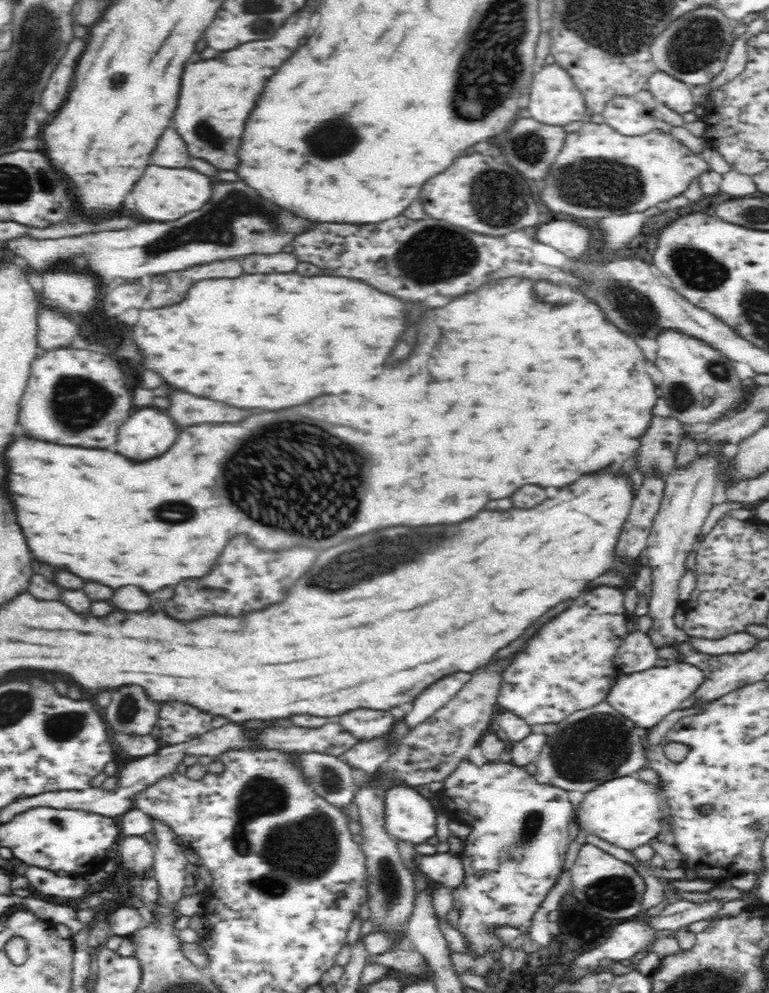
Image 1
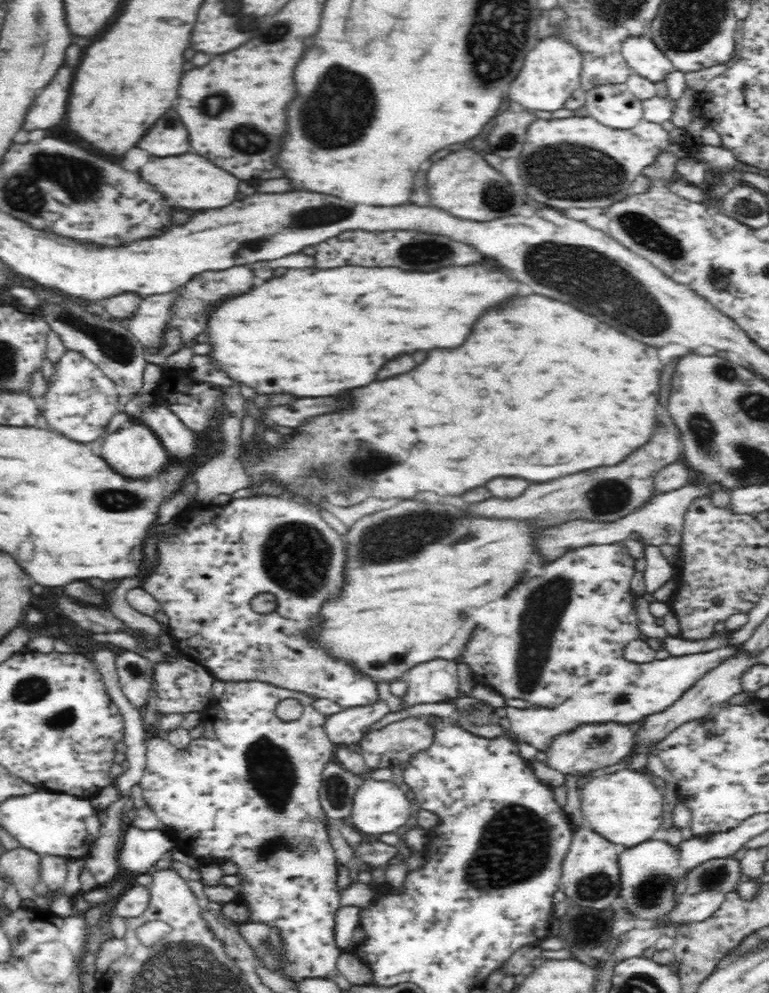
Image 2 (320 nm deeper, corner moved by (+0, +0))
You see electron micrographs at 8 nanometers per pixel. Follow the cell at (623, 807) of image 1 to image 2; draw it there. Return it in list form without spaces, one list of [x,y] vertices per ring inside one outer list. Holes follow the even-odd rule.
[[[624,769],[596,774],[593,778],[578,791],[587,828],[612,844],[623,844],[626,848],[655,838],[656,831],[662,826],[664,801],[663,791],[650,782],[649,772]]]

